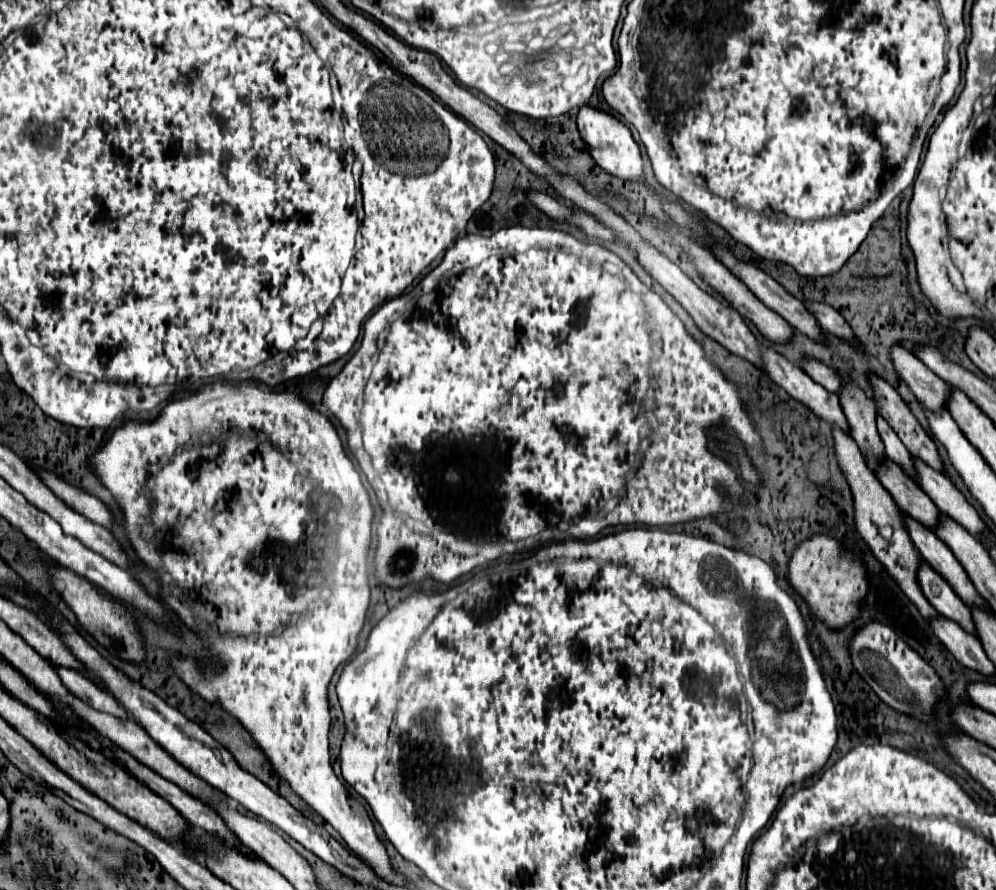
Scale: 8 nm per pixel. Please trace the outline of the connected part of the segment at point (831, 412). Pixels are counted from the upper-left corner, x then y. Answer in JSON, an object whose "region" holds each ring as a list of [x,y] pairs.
{"region":[[[763,348],[763,364],[769,378],[779,384],[791,398],[805,404],[817,418],[849,434],[849,422],[843,414],[837,394],[827,392],[821,384],[813,382],[803,370],[799,370],[771,348]]]}

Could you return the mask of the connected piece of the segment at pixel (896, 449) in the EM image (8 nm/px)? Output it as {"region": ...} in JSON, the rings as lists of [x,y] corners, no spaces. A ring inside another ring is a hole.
{"region":[[[877,416],[877,430],[879,430],[879,436],[883,438],[887,456],[889,456],[897,466],[901,466],[901,470],[903,470],[911,480],[917,482],[917,472],[915,472],[911,454],[905,450],[903,442],[897,438],[897,434],[893,432],[893,428],[891,428],[881,416]]]}

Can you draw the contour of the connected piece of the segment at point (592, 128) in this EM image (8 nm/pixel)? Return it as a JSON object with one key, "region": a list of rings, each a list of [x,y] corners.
{"region":[[[587,104],[587,106],[579,108],[577,124],[579,124],[581,138],[585,140],[597,166],[601,166],[609,174],[623,178],[623,180],[643,180],[643,158],[641,158],[639,146],[633,140],[629,128],[621,120],[617,120],[615,116]]]}

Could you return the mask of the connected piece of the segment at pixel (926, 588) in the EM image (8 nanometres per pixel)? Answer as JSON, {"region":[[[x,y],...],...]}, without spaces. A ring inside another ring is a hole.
{"region":[[[921,564],[919,584],[921,584],[921,590],[923,590],[925,598],[931,602],[931,606],[941,616],[957,622],[959,626],[963,626],[963,630],[967,630],[973,636],[977,634],[975,622],[971,618],[971,610],[967,606],[963,606],[963,600],[951,590],[951,586],[931,566]]]}

